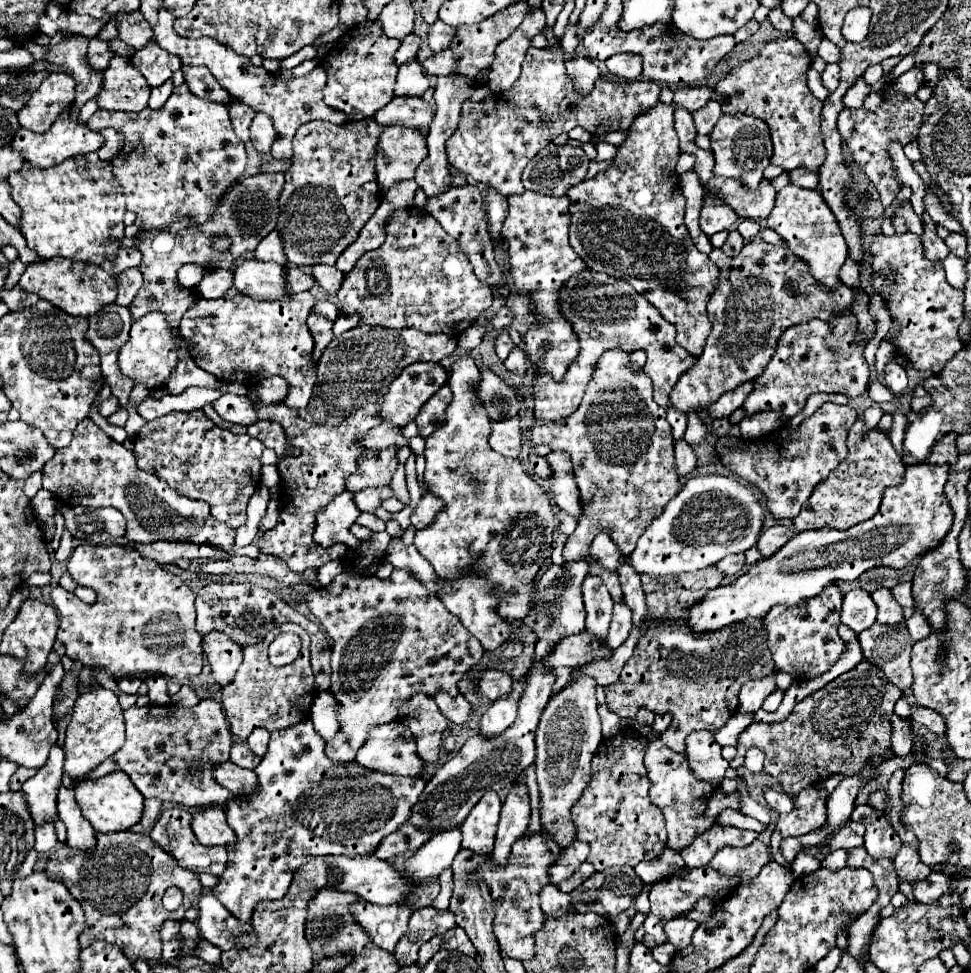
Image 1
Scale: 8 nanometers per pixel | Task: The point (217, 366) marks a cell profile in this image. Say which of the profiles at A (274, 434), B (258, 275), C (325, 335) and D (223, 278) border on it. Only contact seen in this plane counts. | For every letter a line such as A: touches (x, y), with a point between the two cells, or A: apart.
A: apart
B: touches (255, 298)
C: touches (311, 335)
D: touches (216, 297)

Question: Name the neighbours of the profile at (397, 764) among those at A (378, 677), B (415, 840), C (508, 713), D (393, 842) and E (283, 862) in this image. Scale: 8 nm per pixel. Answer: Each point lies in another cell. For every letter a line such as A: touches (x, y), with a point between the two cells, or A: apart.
A: touches (367, 736)
B: apart
C: apart
D: apart
E: touches (387, 772)

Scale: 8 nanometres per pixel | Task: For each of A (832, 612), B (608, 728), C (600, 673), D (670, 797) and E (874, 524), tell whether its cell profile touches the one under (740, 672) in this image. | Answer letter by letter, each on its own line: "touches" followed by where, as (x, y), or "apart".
A: touches (767, 645)
B: touches (611, 710)
C: touches (627, 660)
D: touches (671, 748)
E: touches (731, 624)

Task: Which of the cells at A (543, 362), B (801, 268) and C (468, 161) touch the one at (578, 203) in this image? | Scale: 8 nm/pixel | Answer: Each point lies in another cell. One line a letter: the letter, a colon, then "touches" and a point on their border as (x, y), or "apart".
A: touches (568, 235)
B: touches (709, 301)
C: touches (640, 113)

